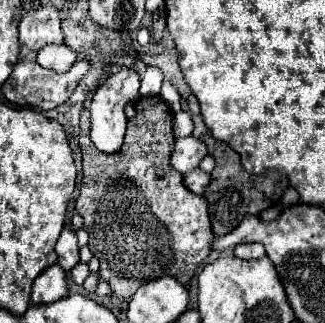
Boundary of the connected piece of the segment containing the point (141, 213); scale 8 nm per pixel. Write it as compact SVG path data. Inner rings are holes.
M142 97L136 103L136 115L128 121L128 133L124 145L116 153L102 153L90 141L90 111L84 109L80 117L80 149L82 149L82 185L76 199L76 211L84 219L84 229L90 235L88 247L100 261L100 277L108 281L116 297L128 299L144 283L160 279L164 275L180 277L186 285L194 271L206 261L212 251L212 227L208 219L208 203L204 197L190 193L182 181L182 175L170 167L170 155L174 151L172 111L160 97ZM162 167L166 173L160 177L156 169Z

